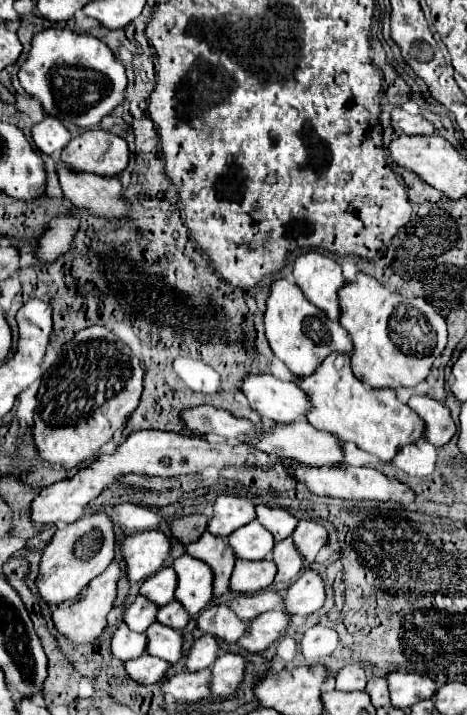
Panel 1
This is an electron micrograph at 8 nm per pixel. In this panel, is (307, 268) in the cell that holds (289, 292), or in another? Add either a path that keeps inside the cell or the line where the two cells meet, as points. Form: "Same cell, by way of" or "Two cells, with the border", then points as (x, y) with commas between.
Two cells, with the border (291, 278), (294, 282), (297, 282), (305, 297), (313, 305), (321, 309), (331, 321), (337, 321)

